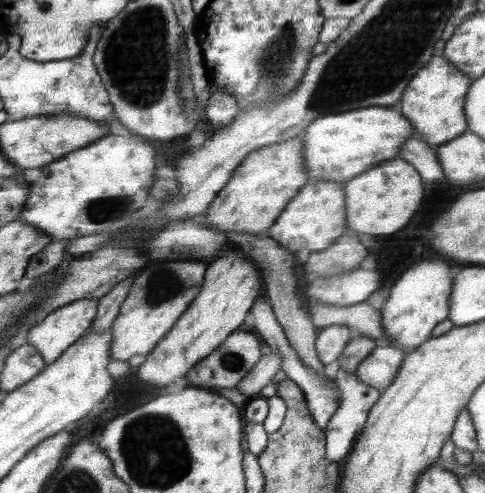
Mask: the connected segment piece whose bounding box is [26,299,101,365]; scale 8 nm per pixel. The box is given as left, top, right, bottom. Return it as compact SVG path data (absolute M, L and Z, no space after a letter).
M86 299L50 314L28 333L27 341L38 347L51 365L82 337L86 337L97 321L101 300Z

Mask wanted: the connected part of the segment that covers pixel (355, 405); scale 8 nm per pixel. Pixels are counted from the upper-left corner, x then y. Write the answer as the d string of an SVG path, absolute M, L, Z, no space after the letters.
M338 361L332 362L325 366L326 375L337 384L337 390L342 394L342 404L338 407L336 413L326 424L326 450L330 462L344 461L348 457L348 452L352 450L354 442L365 428L366 421L369 418L370 410L381 398L381 392L373 387L362 383L355 373L346 372L338 365Z

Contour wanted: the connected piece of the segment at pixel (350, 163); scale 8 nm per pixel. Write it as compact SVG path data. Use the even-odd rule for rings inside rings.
M370 106L368 110L352 110L346 114L330 114L326 118L317 118L307 126L302 138L305 139L305 156L309 168L310 180L328 180L330 182L347 183L359 174L373 169L382 161L400 156L400 146L410 140L413 123L402 116L397 107Z

